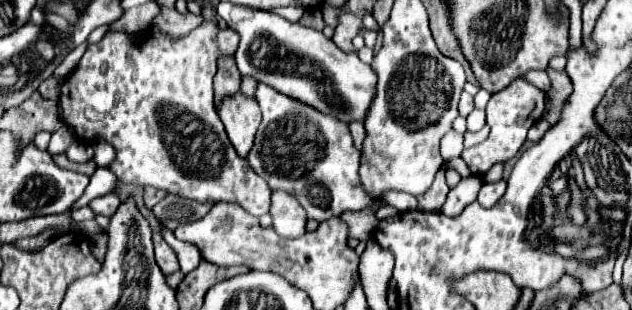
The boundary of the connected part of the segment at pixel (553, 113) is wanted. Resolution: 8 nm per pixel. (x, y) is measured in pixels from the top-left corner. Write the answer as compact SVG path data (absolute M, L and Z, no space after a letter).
M550 67L546 69L548 75L550 75L550 81L552 81L552 87L550 91L546 93L548 97L548 105L544 109L544 117L548 119L550 125L554 125L560 117L560 109L562 109L562 103L564 99L570 95L572 91L572 83L570 83L570 77L566 75L566 71L552 71Z

